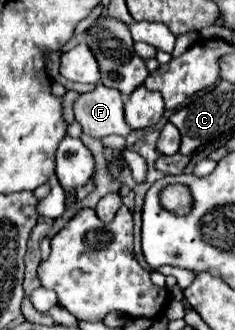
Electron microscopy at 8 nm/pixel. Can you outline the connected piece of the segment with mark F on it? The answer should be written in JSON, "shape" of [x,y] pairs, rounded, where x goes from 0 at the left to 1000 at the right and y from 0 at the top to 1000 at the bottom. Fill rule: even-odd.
{"shape":[[[409,258],[400,276],[349,282],[315,312],[315,348],[349,397],[409,421],[477,403],[536,415],[553,403],[528,367],[519,282],[443,258]]]}

